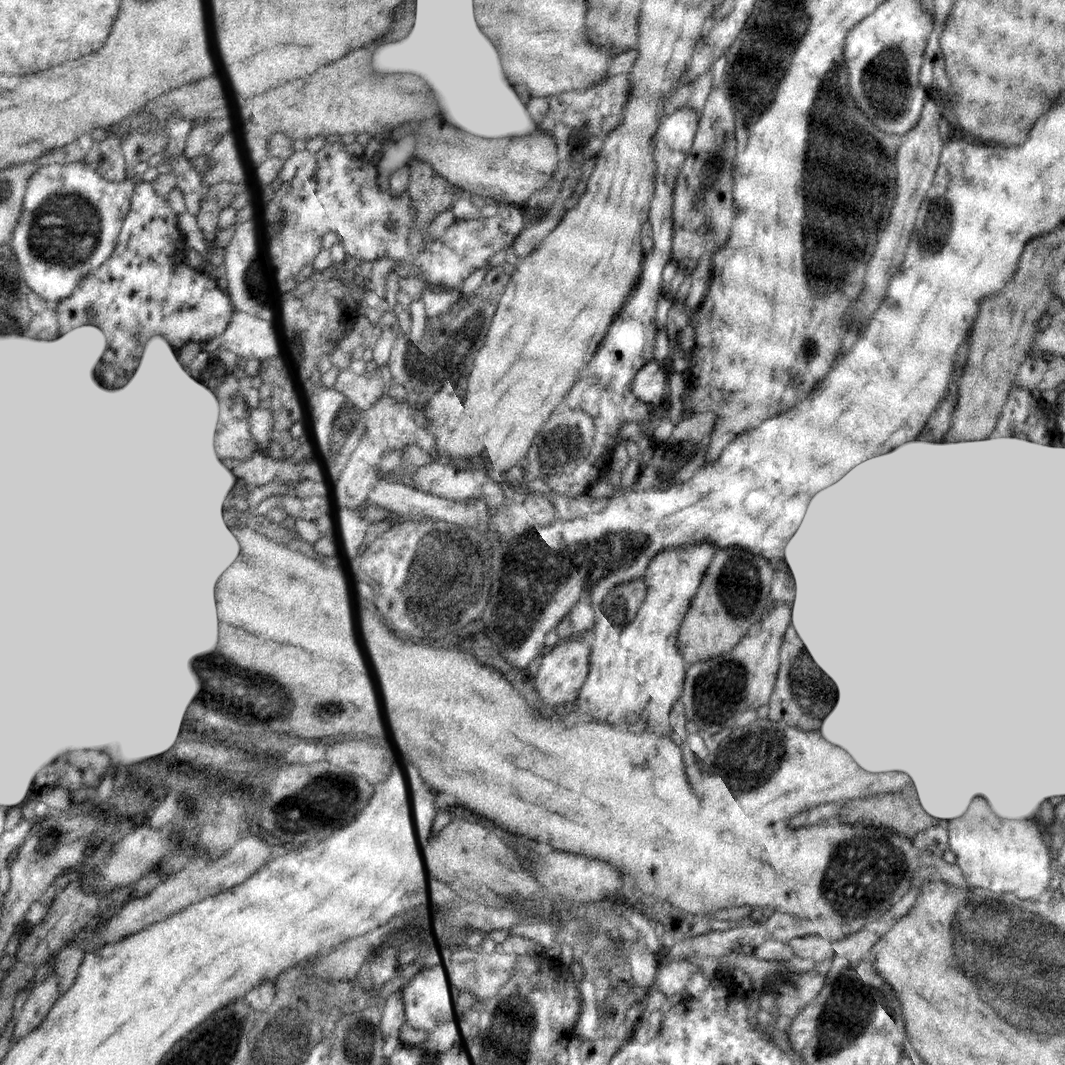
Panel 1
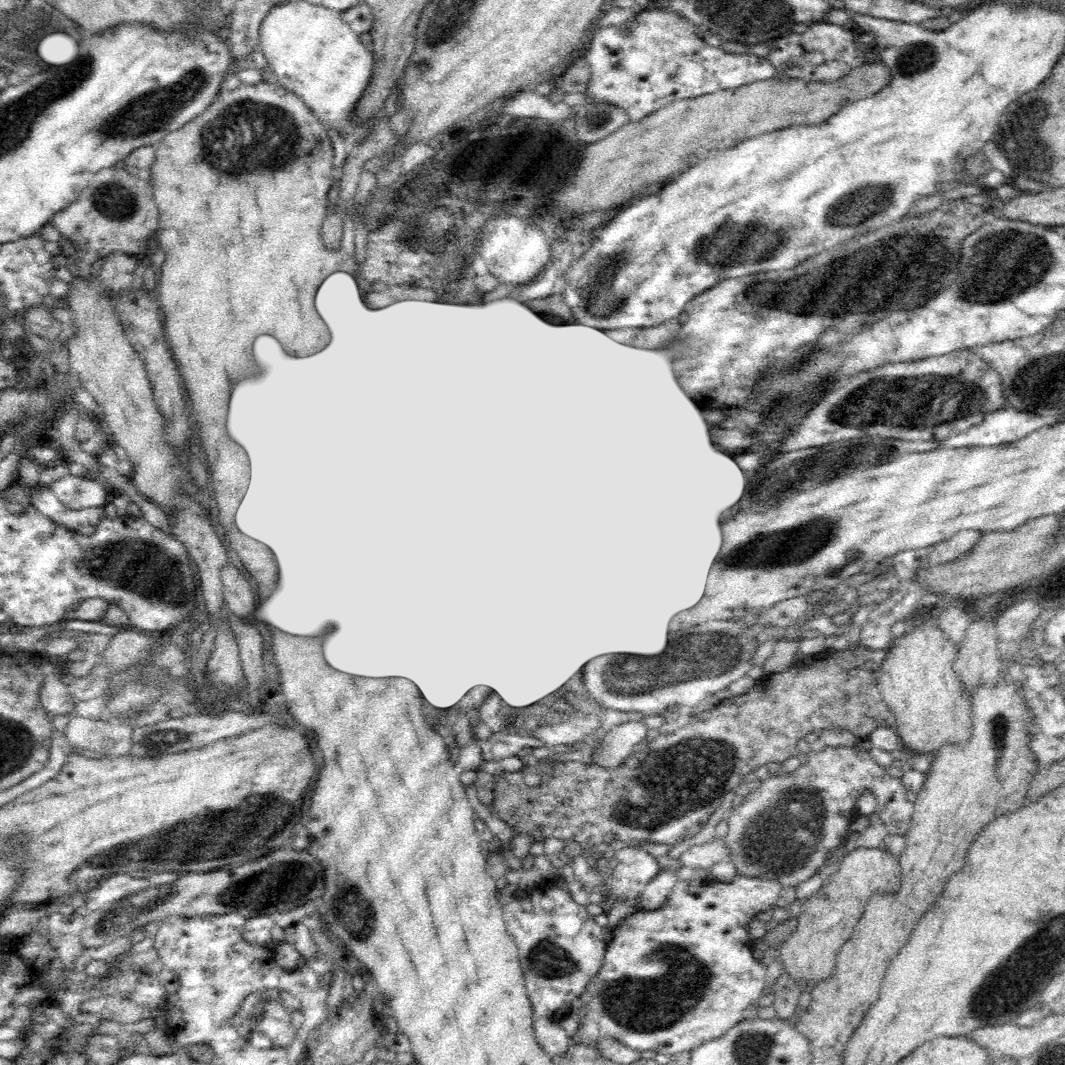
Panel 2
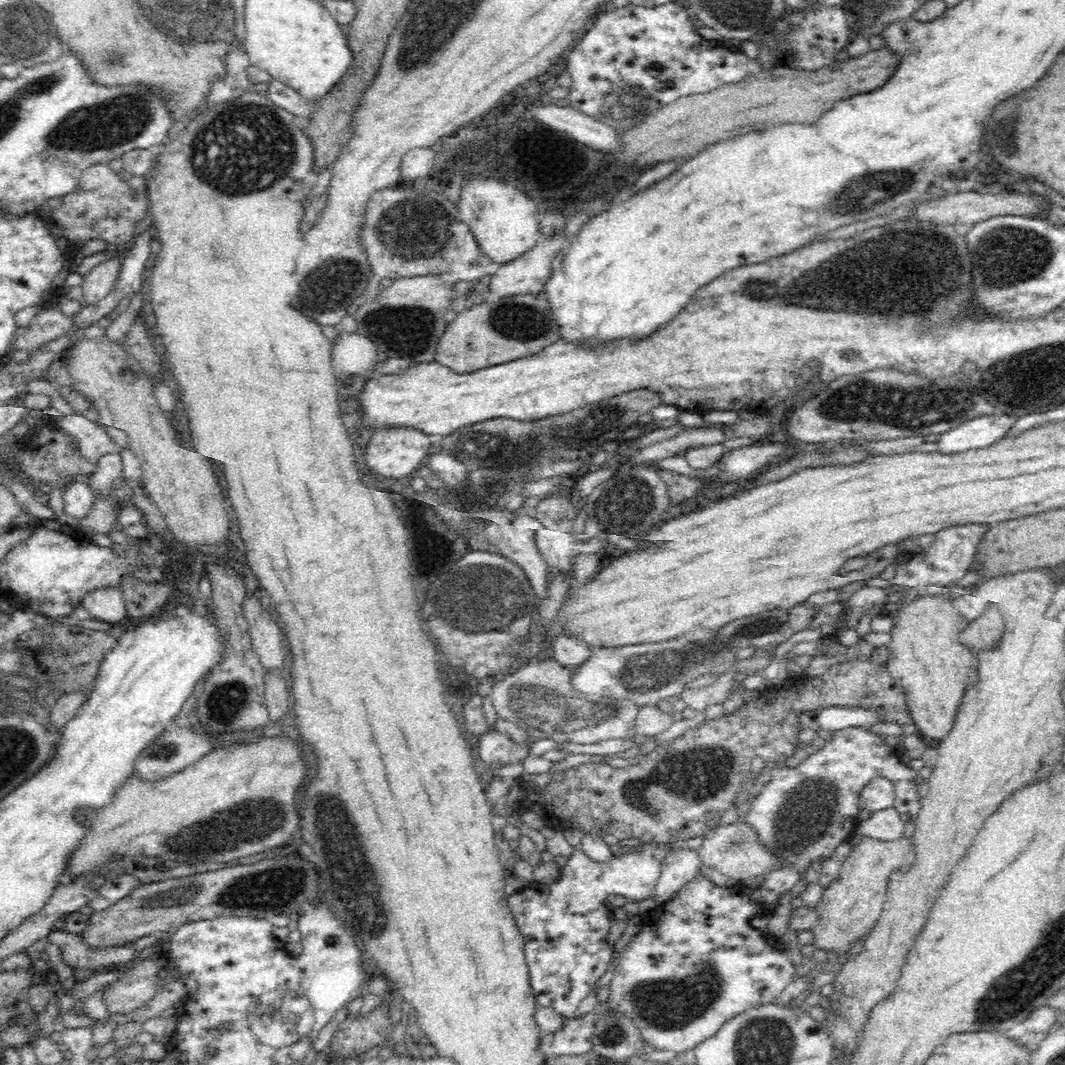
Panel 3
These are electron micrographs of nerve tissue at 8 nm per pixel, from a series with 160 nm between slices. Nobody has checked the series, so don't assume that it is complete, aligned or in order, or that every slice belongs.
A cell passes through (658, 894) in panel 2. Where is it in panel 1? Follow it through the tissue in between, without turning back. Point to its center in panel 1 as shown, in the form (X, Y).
(252, 338)

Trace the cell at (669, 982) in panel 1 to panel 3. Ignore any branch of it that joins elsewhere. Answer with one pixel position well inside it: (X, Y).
(99, 283)

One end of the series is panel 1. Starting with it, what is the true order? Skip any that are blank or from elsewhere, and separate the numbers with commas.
1, 3, 2

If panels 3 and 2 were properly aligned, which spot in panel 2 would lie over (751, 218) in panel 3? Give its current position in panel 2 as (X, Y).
(763, 220)

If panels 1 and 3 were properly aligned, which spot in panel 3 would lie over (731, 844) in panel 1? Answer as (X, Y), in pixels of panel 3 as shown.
(233, 271)

